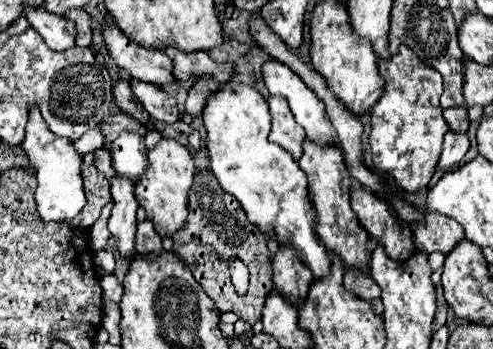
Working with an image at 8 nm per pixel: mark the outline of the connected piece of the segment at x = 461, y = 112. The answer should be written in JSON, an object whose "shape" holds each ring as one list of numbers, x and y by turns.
{"shape":[[453,107,445,109,443,117,453,133,465,133,469,129,469,119,467,119,467,107]]}

